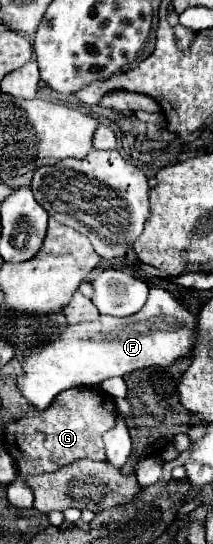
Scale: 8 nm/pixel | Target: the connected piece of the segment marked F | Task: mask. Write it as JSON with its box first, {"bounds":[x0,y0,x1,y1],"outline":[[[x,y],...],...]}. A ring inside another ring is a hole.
{"bounds":[16,286,196,412],"outline":[[[154,286],[150,288],[144,308],[134,316],[100,316],[92,322],[68,324],[50,344],[30,348],[30,352],[22,356],[24,374],[16,376],[16,386],[34,410],[44,412],[62,390],[84,388],[148,366],[168,366],[186,356],[196,346],[196,324],[196,316],[174,300],[170,292]]]}

